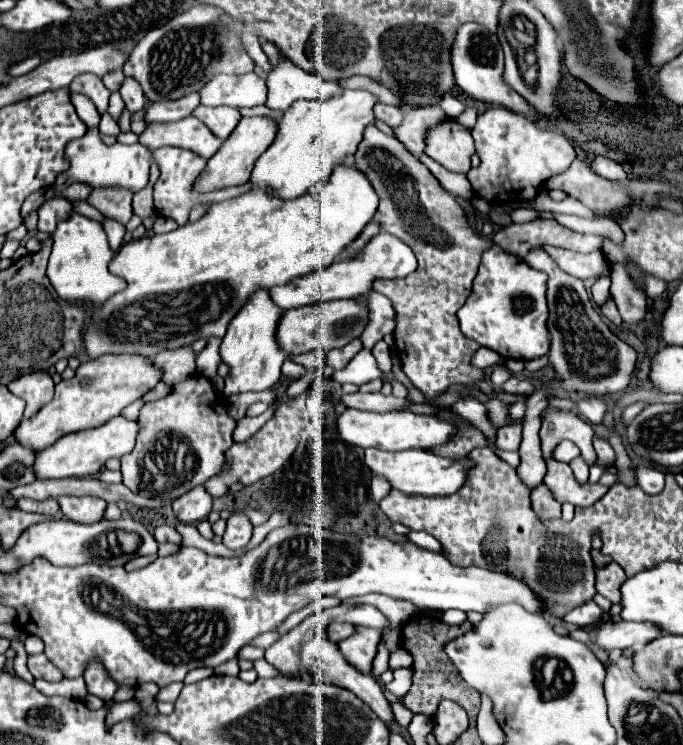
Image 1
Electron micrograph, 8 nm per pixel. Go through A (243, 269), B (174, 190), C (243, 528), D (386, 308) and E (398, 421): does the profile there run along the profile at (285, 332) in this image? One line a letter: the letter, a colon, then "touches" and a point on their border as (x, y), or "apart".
A: apart
B: apart
C: apart
D: touches (368, 317)
E: apart

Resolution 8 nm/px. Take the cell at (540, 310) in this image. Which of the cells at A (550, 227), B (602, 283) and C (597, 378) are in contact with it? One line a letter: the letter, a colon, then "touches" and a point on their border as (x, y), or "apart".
A: touches (508, 252)
B: apart
C: touches (545, 298)

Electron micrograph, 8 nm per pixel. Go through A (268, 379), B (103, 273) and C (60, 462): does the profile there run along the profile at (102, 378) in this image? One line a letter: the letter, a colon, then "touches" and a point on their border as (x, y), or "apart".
A: apart
B: apart
C: touches (78, 431)

